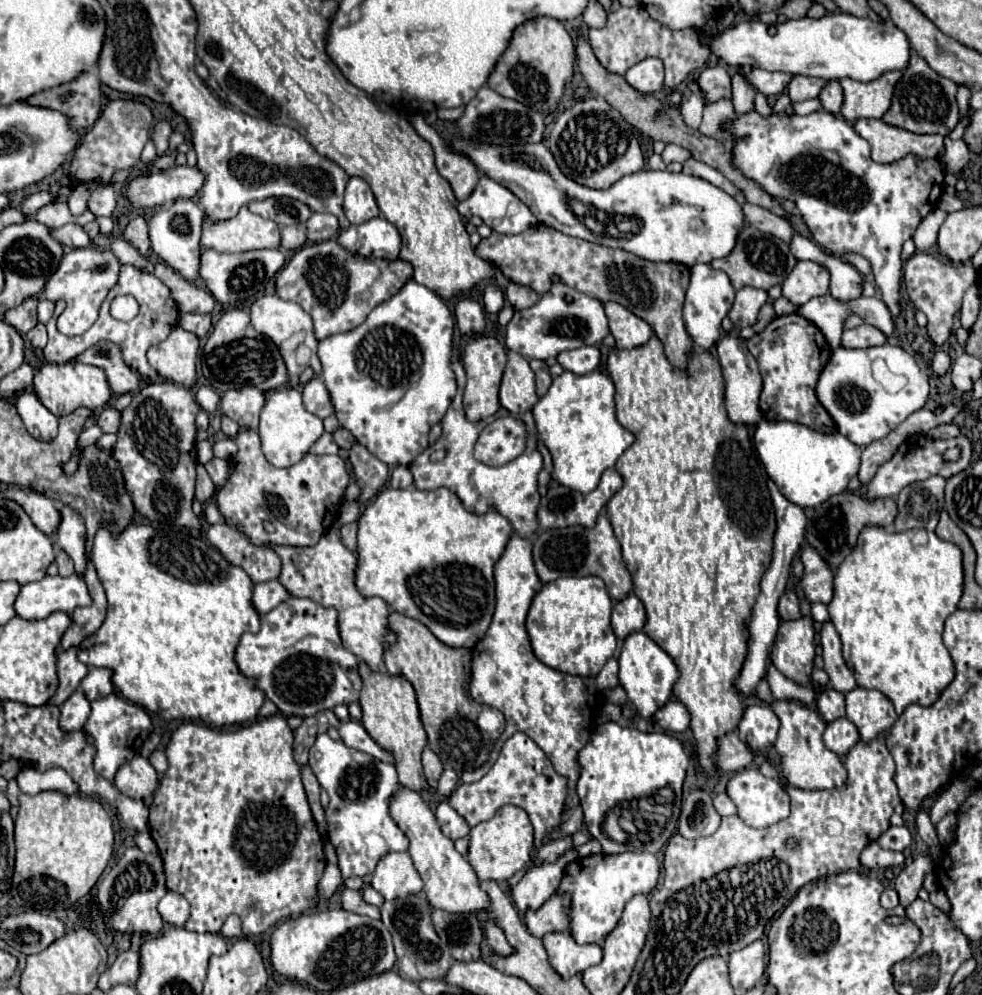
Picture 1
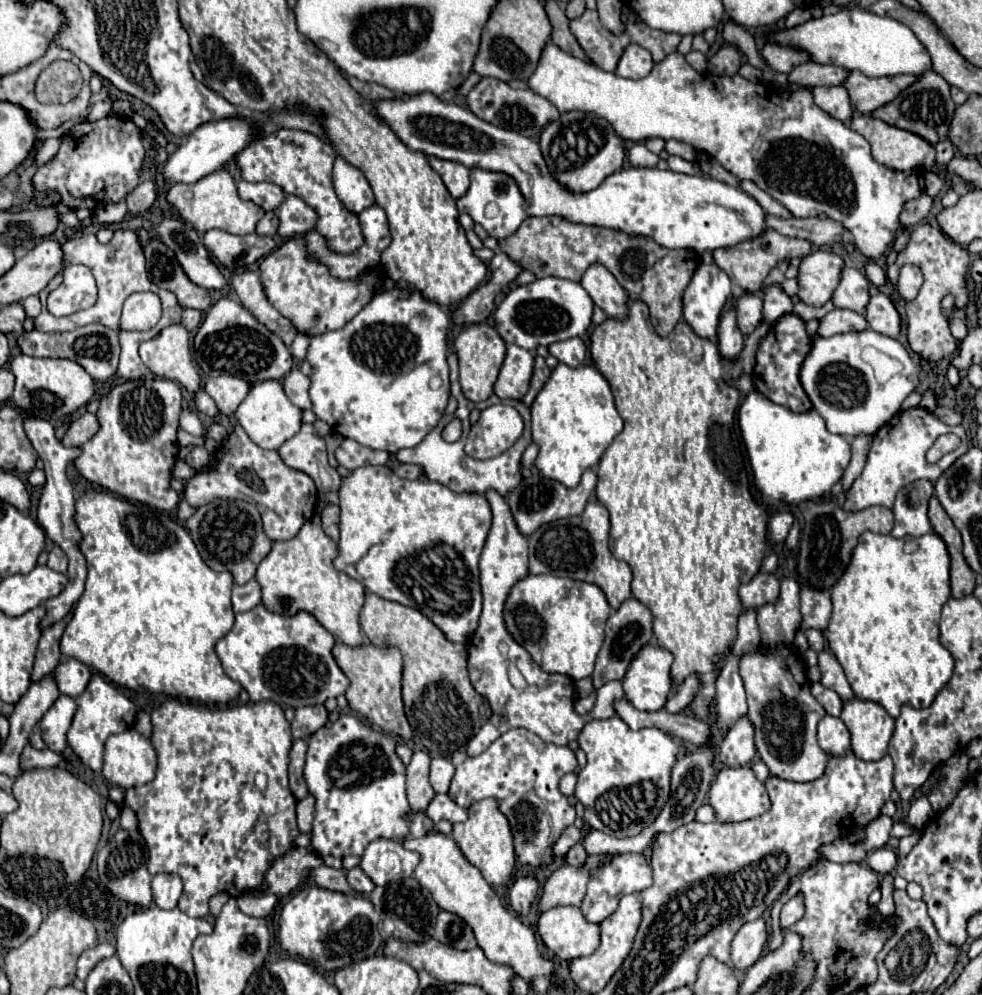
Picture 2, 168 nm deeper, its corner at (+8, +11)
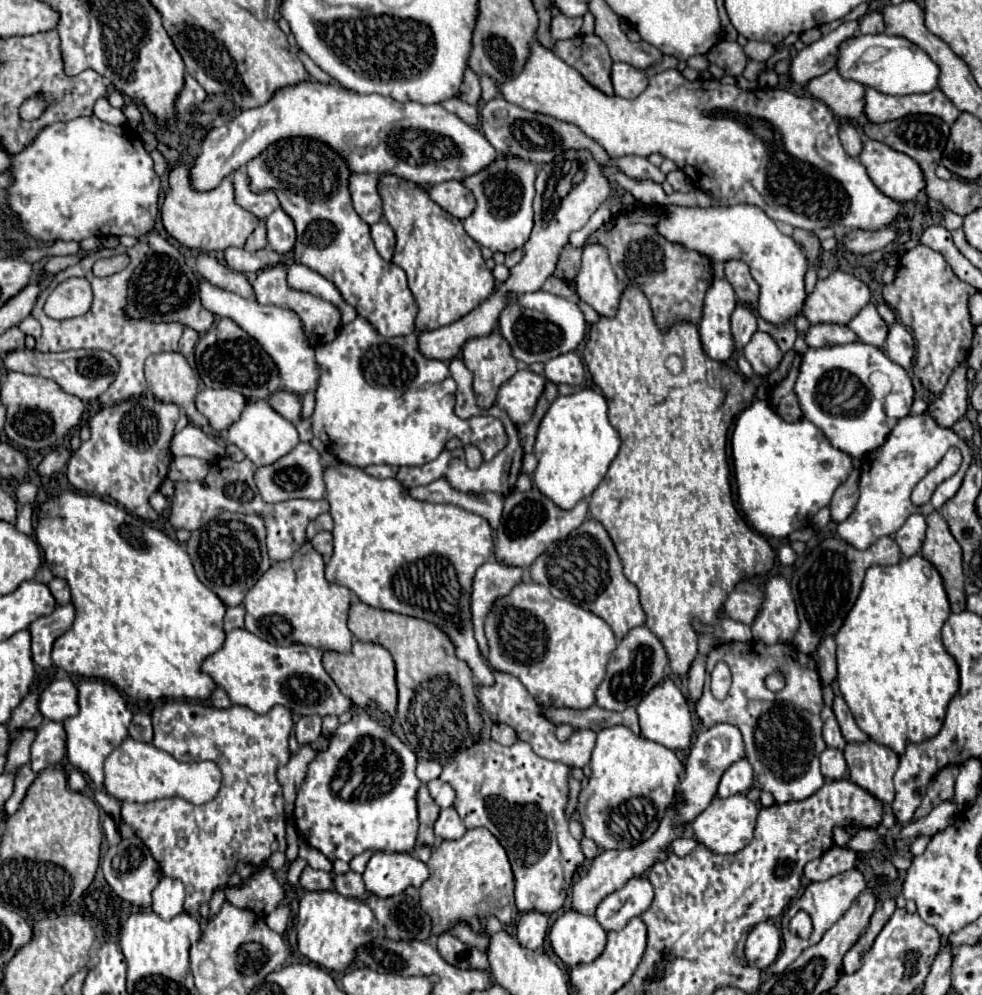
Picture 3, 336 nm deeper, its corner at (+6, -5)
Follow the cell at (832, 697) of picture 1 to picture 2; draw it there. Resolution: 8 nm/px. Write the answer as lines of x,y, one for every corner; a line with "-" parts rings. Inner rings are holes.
818,682
818,684
812,684
812,694
814,694
814,698
824,706
826,714
830,714
830,716
840,716
840,712
842,712
842,700
840,700
840,696
838,696
834,690
828,690
828,688
824,688
824,686

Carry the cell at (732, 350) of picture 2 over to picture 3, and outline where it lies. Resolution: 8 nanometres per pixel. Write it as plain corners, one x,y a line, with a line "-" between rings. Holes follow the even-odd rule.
738,304
732,314
732,336
736,352
742,352
742,348
748,344
750,336
756,332
756,316
750,308

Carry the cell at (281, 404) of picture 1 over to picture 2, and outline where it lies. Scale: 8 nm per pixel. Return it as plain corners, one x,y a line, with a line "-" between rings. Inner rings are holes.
266,380
266,382
254,384
250,388
248,396
242,400
238,410
234,412
234,418
246,430
250,440
256,442
260,448
266,448
266,450
278,450
302,426
302,410
296,408
288,400
288,396
284,394
284,388
278,380

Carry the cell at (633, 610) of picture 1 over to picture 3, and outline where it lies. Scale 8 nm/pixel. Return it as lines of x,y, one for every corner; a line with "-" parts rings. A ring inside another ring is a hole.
646,626
632,628
612,652
612,658
606,668
606,678
596,688
596,704
604,710
616,710
616,712
628,706
636,706
638,700
642,700
642,696
664,678
666,664
668,658
660,640

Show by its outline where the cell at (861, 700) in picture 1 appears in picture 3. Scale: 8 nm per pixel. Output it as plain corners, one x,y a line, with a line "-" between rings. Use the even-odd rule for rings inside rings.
868,738
864,742
848,742
844,756
850,770
850,780
878,796
884,804
894,800
892,776
898,768
898,754

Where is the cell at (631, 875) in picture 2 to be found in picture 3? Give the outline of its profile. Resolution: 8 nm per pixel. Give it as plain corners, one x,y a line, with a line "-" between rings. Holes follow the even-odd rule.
630,878
624,888
608,894
596,908
596,920
606,932
622,930
630,918
650,908
654,888
648,878

